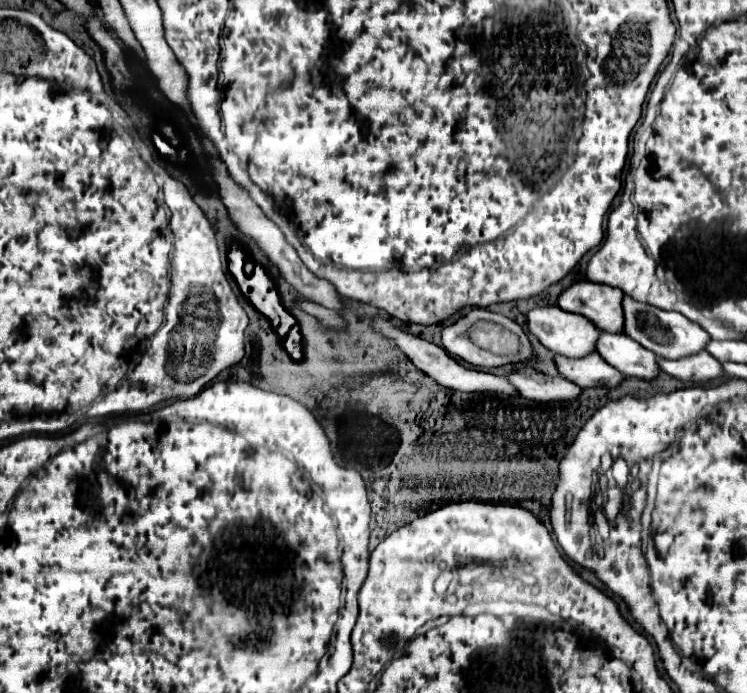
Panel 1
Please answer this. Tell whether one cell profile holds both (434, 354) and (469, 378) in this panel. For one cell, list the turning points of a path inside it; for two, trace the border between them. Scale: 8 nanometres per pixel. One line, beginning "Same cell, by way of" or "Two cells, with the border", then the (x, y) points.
Same cell, by way of (445, 371)

